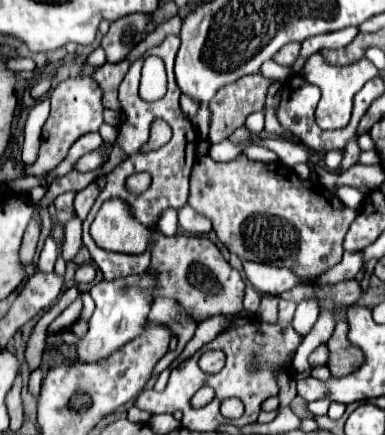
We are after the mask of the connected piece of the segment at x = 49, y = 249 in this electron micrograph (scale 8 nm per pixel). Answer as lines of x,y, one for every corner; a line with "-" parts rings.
50,234
50,236
46,238
46,242
44,242
44,248
42,248
40,258
38,258
40,270
42,270
42,272
52,272
58,258
60,258
60,244
58,244
58,240

